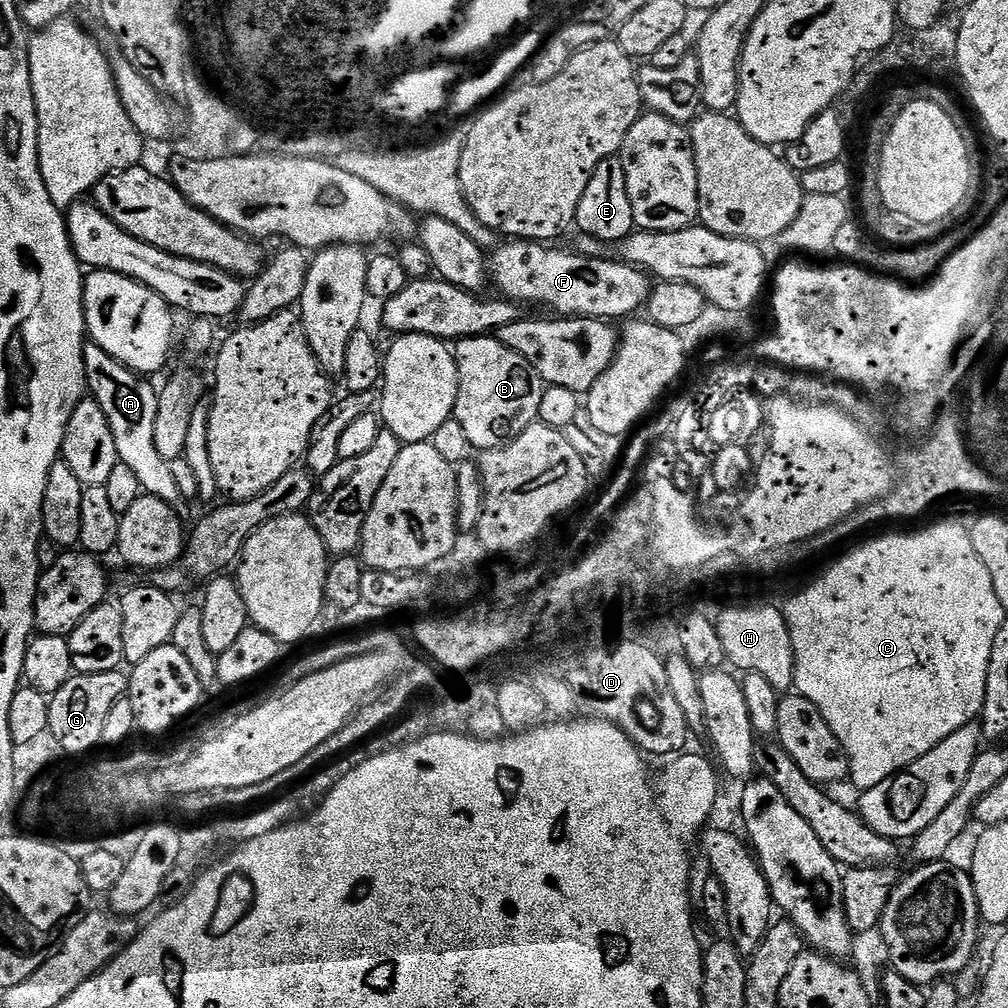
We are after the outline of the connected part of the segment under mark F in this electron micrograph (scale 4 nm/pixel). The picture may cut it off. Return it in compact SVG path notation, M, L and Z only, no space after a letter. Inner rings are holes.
M513 239L502 244L491 253L490 276L504 291L501 293L520 306L541 304L544 308L553 308L556 311L553 313L561 317L619 322L623 316L635 317L635 312L647 305L648 296L654 289L654 280L649 273L620 258L600 260L599 255L563 252L556 248L560 246L531 240Z

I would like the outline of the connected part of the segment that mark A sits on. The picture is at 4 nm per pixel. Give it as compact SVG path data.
M88 342L84 346L84 361L88 370L88 387L91 399L102 406L106 418L110 422L110 430L114 434L114 446L120 455L120 463L130 466L138 477L141 489L149 496L157 496L162 502L166 502L174 509L185 507L186 501L178 482L174 478L174 470L171 463L158 454L158 445L154 442L154 422L158 422L158 406L160 405L160 393L157 385L152 385L151 379L145 378L133 368L127 368L122 362L118 362L106 350L102 350L96 344Z

